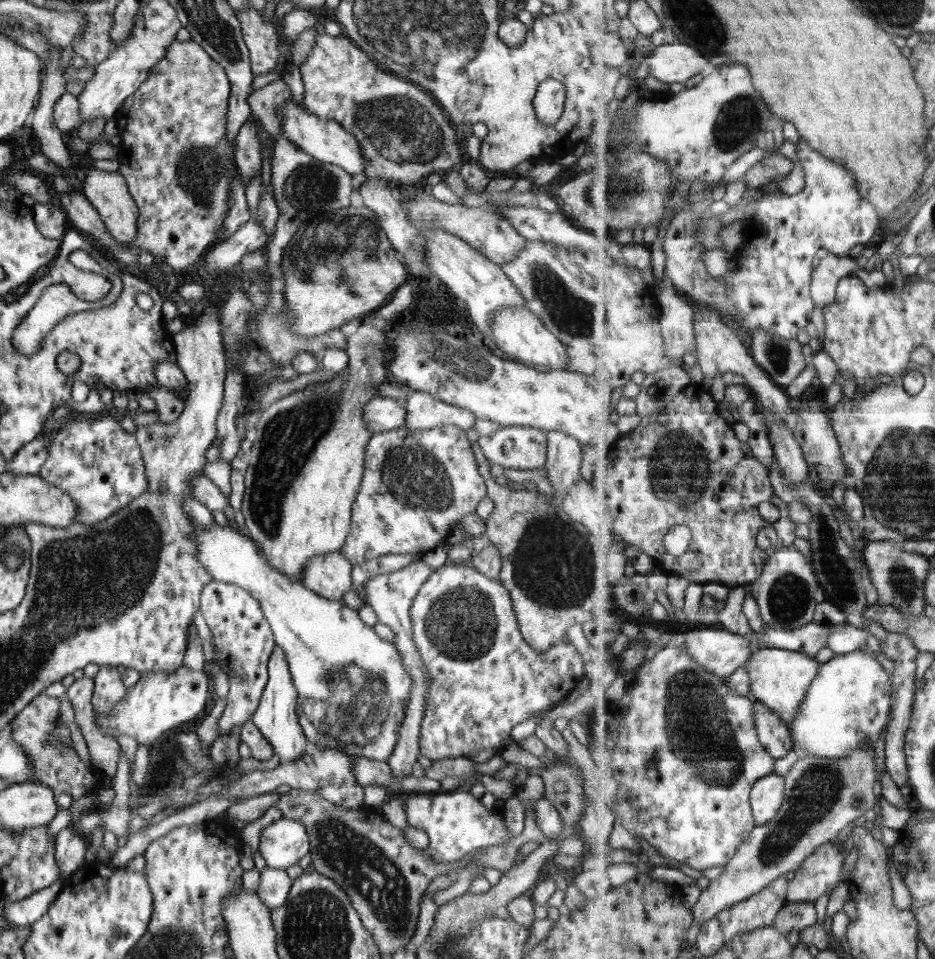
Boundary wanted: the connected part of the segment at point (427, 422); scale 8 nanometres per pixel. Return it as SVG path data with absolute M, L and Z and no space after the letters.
M414 391L406 400L406 424L408 429L422 429L442 424L454 425L464 430L474 428L476 415L472 411L450 405L430 393Z

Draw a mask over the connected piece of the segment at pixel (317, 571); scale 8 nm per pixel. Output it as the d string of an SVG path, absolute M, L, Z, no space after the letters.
M340 551L324 553L306 563L301 582L324 598L342 599L343 594L352 588L352 567Z

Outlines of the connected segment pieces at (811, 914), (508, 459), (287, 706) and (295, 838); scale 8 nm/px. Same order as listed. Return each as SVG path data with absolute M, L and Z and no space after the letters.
M790 902L778 916L775 927L789 934L796 929L802 932L808 927L817 925L818 922L820 922L820 916L818 916L815 902Z
M527 426L500 427L489 436L478 439L484 456L490 463L502 468L514 470L536 470L542 468L547 461L547 433L539 428Z
M275 645L274 650L270 653L267 673L267 684L262 694L260 705L254 712L251 722L271 744L274 753L282 758L282 763L291 762L306 753L307 740L302 726L298 724L297 689L292 682L286 655L284 655L284 651L278 645Z
M281 818L262 830L259 852L266 866L287 869L310 852L310 836L298 820Z

